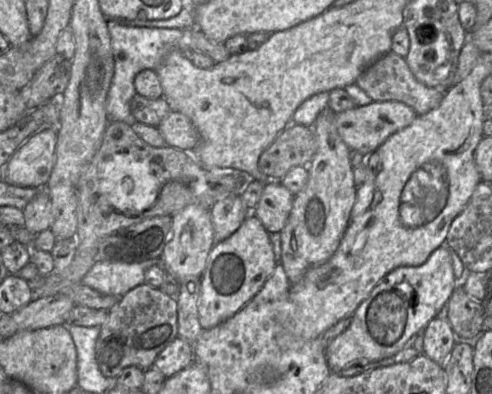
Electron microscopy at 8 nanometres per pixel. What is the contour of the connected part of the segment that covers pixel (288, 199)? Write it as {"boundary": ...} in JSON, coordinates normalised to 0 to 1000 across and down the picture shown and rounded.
{"boundary":[[[573,464],[539,467],[530,505],[510,536],[547,591],[571,589],[589,548],[600,495]]]}

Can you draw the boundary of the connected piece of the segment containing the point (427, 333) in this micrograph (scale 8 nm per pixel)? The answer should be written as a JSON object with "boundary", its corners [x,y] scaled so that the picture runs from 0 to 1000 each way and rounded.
{"boundary":[[[888,802],[862,832],[860,850],[862,881],[854,898],[902,929],[931,863],[915,817],[902,802]]]}

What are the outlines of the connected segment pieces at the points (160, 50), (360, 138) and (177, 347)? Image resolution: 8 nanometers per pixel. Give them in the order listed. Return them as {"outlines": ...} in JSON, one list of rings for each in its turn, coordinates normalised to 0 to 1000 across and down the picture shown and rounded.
{"outlines":[[[[220,53],[217,69],[232,147],[232,185],[215,249],[215,297],[222,310],[246,307],[268,320],[276,302],[264,282],[264,259],[276,236],[272,223],[276,188],[293,175],[317,178],[333,145],[354,124],[384,135],[390,74],[262,66],[238,53]]],[[[809,256],[756,259],[744,269],[683,287],[685,332],[713,378],[750,393],[770,376],[795,343],[831,320],[850,289],[829,266]]],[[[362,853],[321,898],[313,931],[343,959],[392,919],[392,873]]]]}

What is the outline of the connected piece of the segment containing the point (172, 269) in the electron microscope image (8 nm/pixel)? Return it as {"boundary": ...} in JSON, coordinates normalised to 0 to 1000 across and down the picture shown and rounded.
{"boundary":[[[400,518],[382,520],[350,548],[346,604],[329,642],[327,673],[364,716],[388,701],[409,703],[435,622],[437,586],[427,533]]]}

